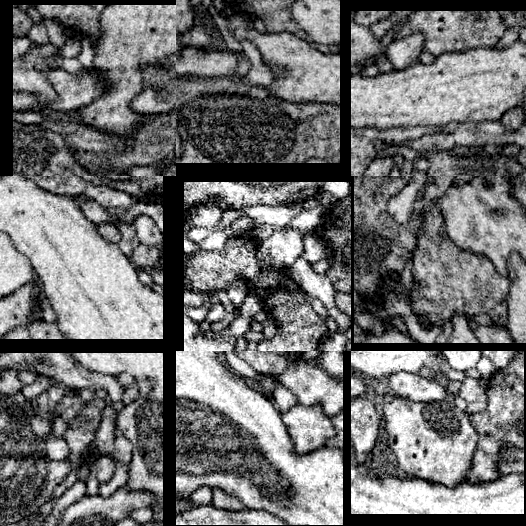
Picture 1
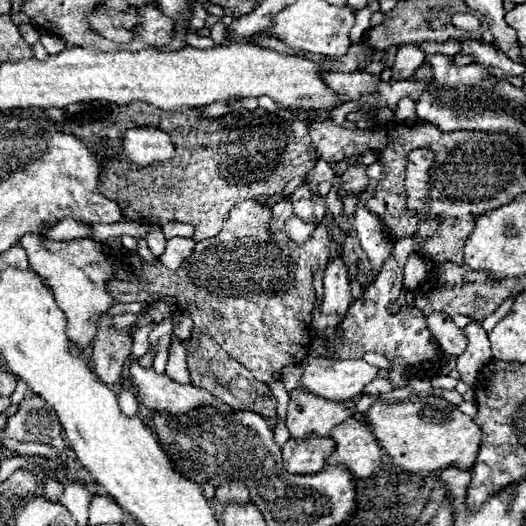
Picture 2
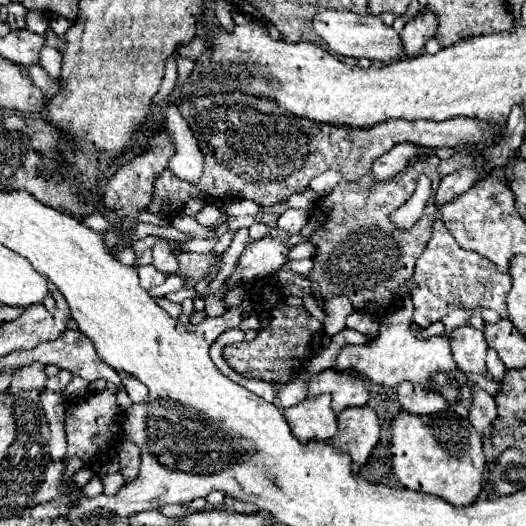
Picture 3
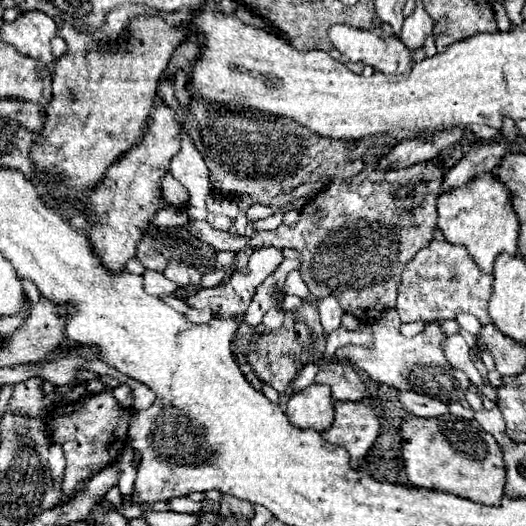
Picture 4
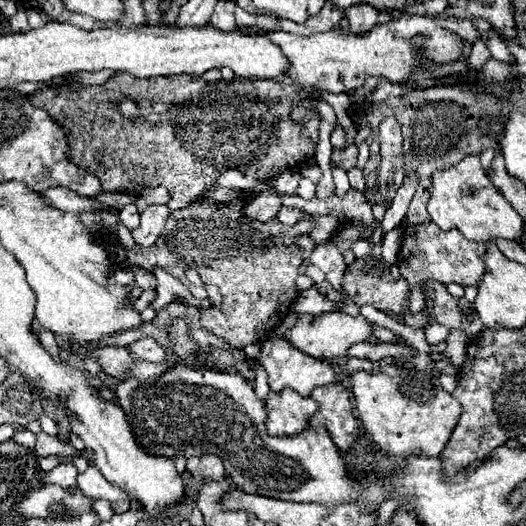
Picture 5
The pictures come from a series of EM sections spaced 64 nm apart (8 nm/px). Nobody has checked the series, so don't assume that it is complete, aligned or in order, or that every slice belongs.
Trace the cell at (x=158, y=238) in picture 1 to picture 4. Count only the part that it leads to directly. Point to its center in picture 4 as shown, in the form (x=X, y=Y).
(x=183, y=276)

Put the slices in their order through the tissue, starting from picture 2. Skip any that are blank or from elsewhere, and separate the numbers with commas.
2, 5, 1, 3, 4

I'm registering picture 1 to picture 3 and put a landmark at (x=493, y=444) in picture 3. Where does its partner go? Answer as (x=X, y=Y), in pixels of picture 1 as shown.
(x=487, y=432)

